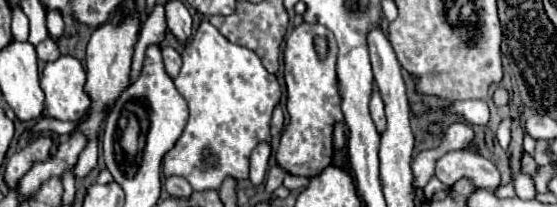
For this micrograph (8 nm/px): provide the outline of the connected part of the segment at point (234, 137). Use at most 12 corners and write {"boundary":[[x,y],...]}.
{"boundary":[[202,20],[174,86],[190,118],[164,176],[248,178],[282,96]]}

